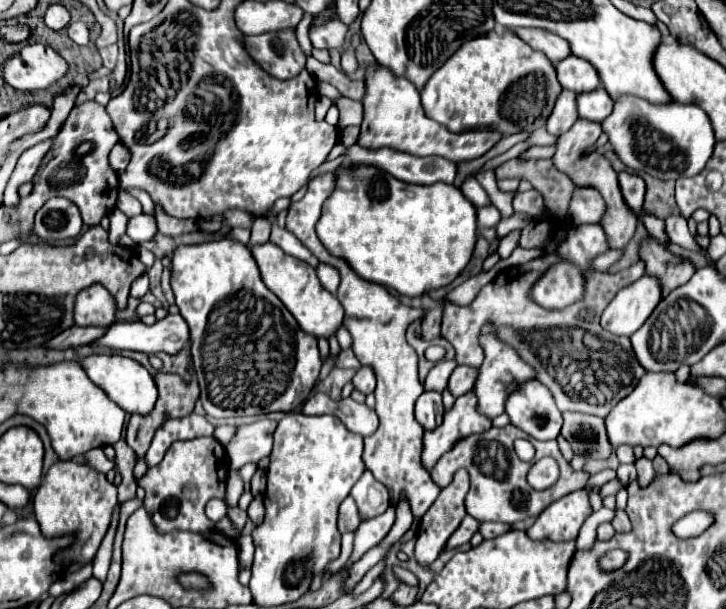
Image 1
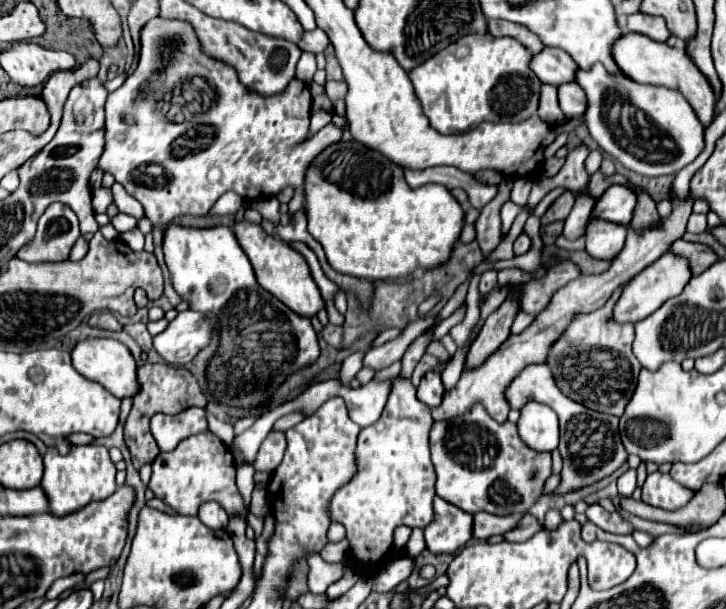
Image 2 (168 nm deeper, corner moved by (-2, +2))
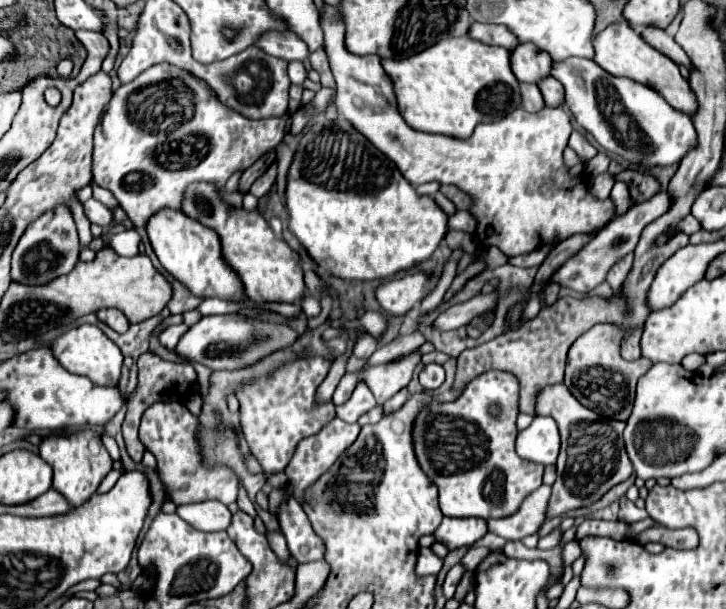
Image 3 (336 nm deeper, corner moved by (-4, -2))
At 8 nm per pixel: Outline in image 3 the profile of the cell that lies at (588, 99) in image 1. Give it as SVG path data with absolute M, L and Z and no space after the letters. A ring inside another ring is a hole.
M546 78L538 84L538 88L542 90L542 96L544 96L544 102L546 106L552 106L552 108L558 108L558 106L564 106L564 86L556 80L556 78Z

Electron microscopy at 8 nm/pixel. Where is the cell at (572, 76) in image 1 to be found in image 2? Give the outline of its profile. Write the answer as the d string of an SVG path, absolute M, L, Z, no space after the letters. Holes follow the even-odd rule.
M544 48L540 54L532 56L530 68L532 72L536 72L540 82L558 86L564 82L572 82L578 66L572 62L572 58L564 50Z

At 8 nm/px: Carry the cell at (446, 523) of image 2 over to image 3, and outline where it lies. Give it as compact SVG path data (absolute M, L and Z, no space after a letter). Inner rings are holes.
M444 516L438 530L434 532L436 542L448 546L448 550L456 550L462 546L472 546L486 534L486 520L482 518L450 518Z

